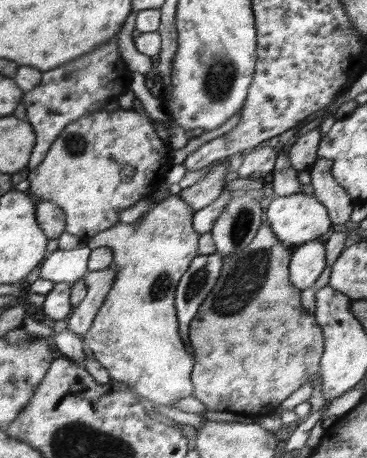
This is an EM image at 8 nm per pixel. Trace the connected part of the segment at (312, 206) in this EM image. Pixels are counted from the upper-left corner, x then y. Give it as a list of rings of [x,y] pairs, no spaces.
[[[302,192],[286,197],[273,197],[264,215],[266,224],[274,232],[276,238],[284,246],[293,245],[294,248],[306,244],[309,240],[327,237],[332,228],[327,208],[316,197]]]

